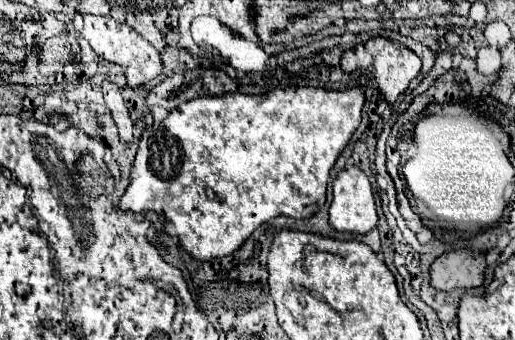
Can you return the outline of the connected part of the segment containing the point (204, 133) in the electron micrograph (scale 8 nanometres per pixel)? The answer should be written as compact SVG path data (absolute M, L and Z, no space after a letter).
M288 86L268 95L228 93L186 101L172 109L164 121L144 129L132 163L130 185L118 207L134 213L162 213L164 233L178 237L182 249L196 261L232 255L272 217L286 215L304 219L304 209L308 205L322 205L326 201L330 169L358 129L362 107L362 87L326 91L310 86Z

